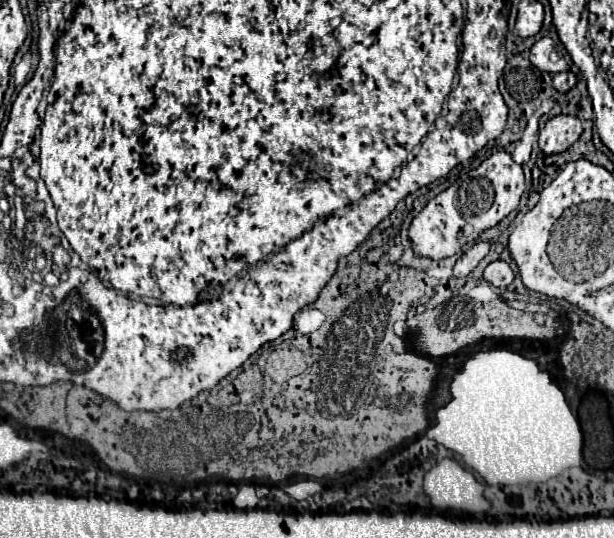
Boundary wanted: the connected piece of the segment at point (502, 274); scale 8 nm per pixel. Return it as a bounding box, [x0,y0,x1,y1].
[483,259,515,289]

